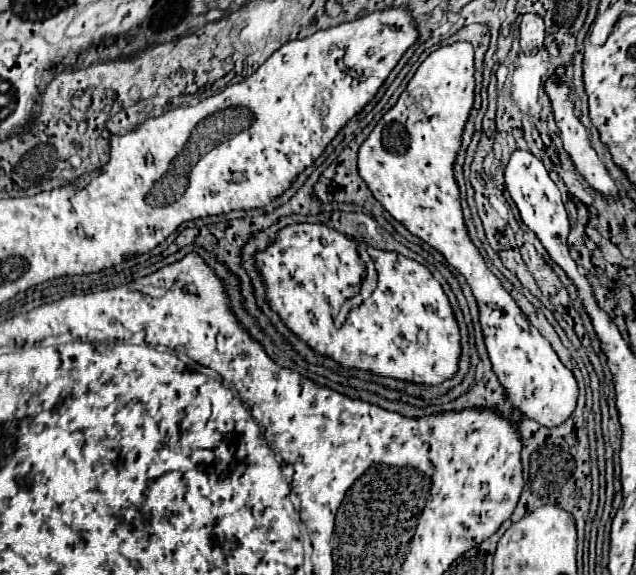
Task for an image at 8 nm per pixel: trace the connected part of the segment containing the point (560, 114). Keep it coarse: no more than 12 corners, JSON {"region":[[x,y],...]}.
{"region":[[555,70],[545,92],[563,148],[595,192],[619,196],[575,114],[573,88]]}

